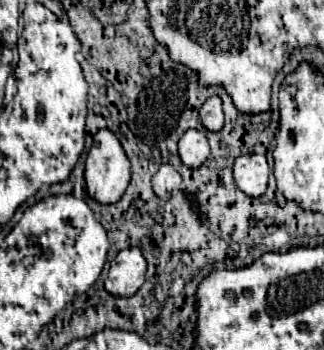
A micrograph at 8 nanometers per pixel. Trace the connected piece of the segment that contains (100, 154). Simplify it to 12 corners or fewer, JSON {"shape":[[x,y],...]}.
{"shape":[[108,129],[86,157],[88,195],[118,201],[130,183],[130,161]]}

